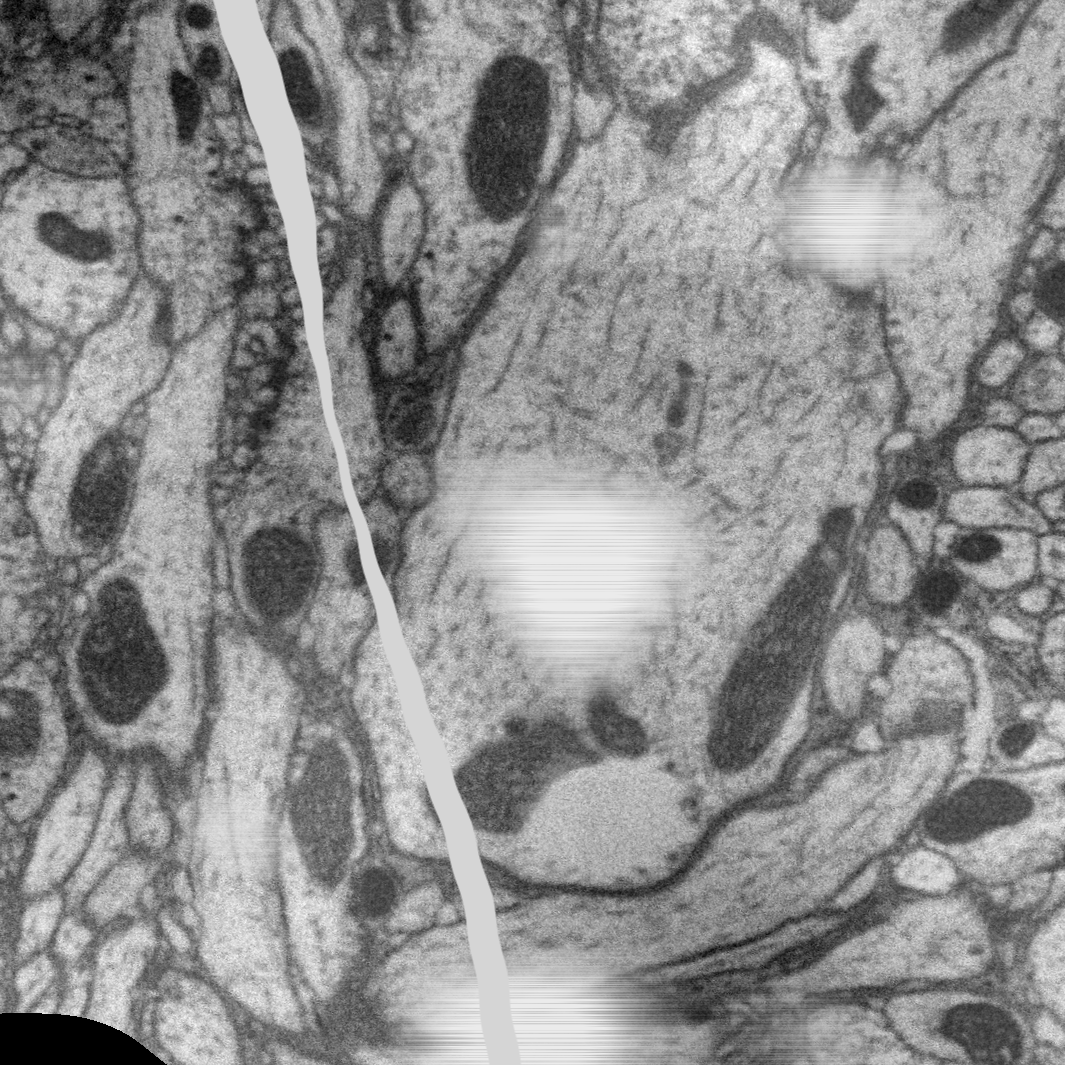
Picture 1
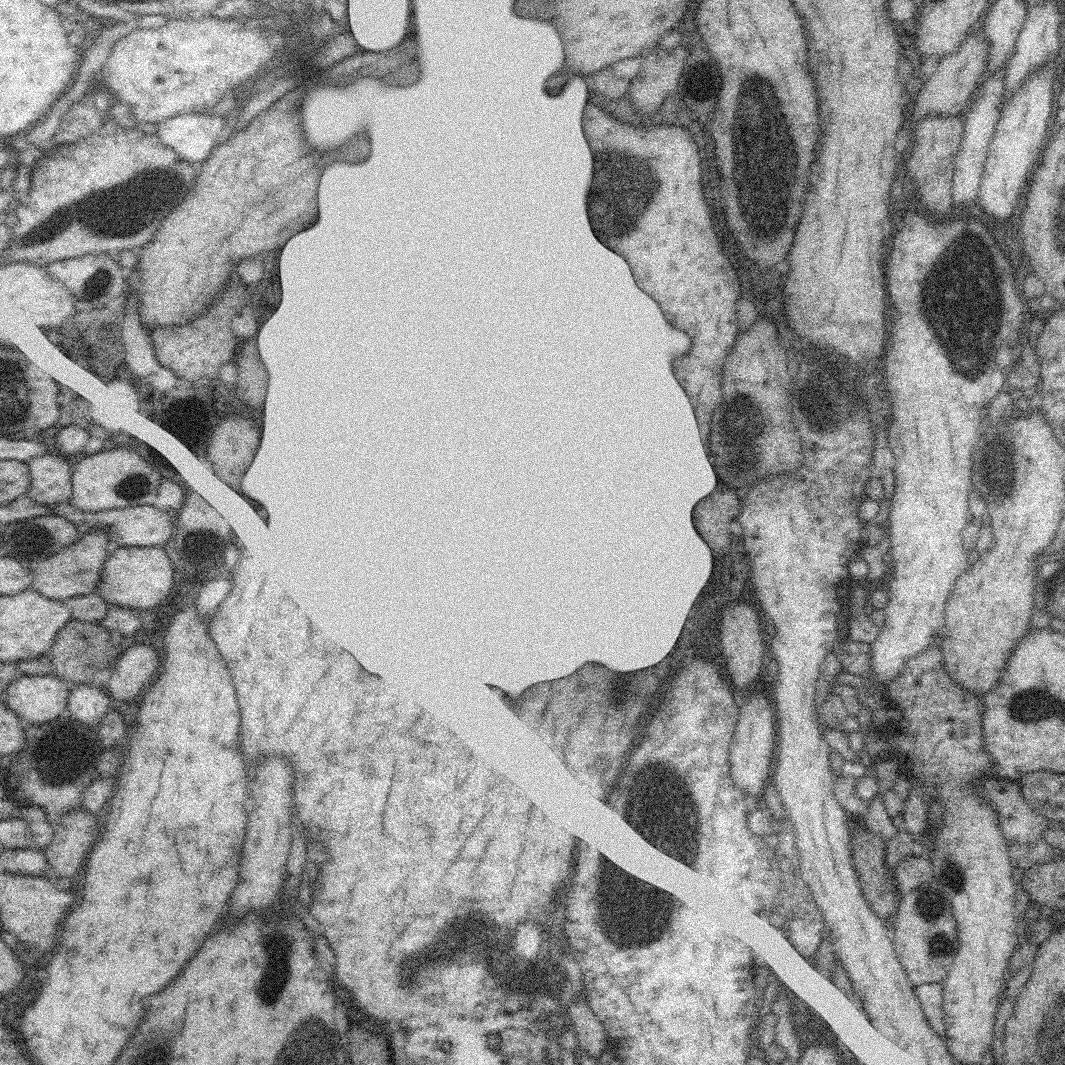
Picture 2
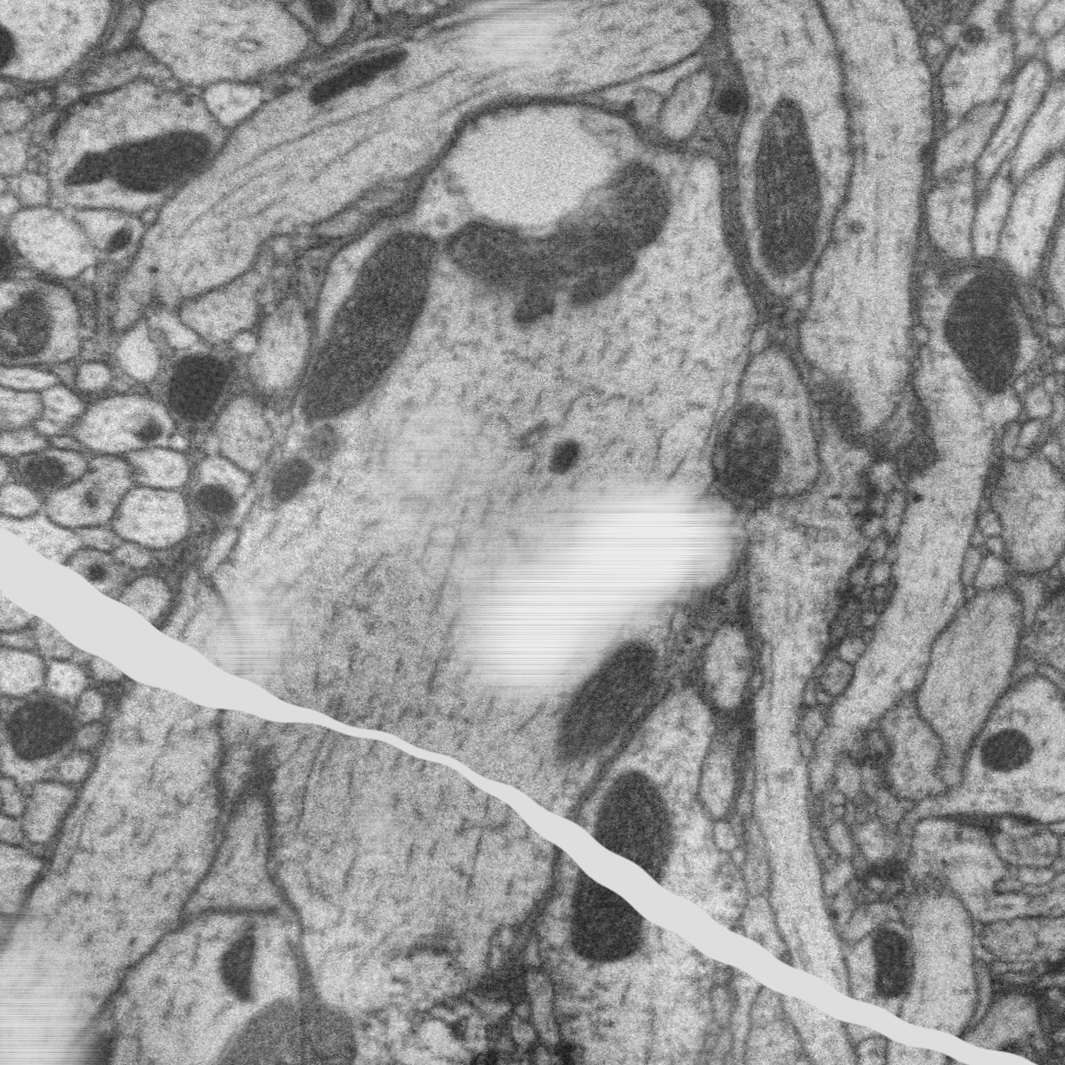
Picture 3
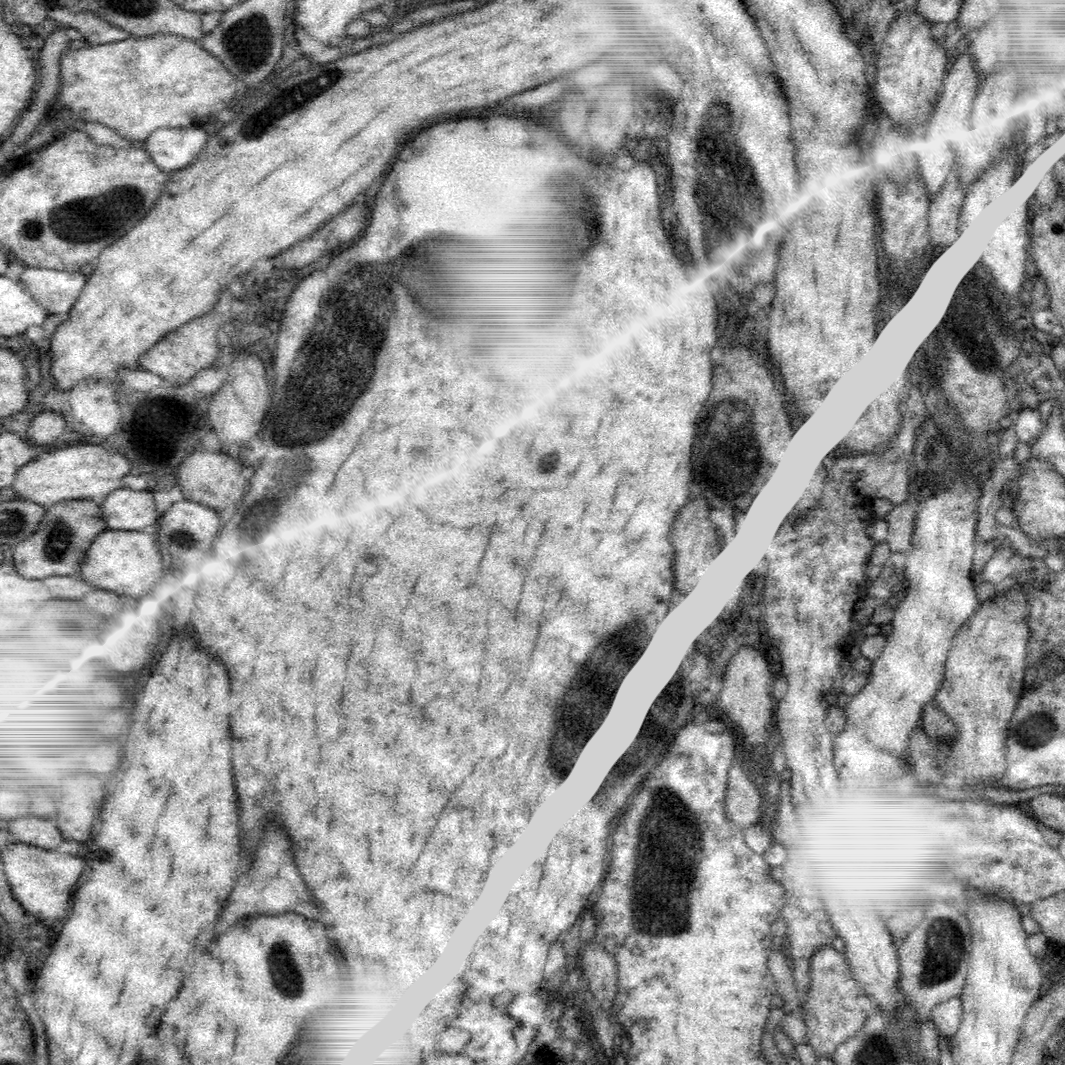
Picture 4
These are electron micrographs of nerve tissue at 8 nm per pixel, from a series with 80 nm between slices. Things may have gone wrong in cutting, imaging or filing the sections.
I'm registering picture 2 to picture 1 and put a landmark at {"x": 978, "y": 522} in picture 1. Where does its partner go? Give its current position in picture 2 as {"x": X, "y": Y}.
{"x": 139, "y": 511}

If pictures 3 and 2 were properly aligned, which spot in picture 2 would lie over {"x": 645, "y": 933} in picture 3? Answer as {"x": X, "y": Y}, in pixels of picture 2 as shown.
{"x": 679, "y": 916}

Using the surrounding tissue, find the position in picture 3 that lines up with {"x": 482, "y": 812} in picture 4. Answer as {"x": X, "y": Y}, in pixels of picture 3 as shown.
{"x": 460, "y": 826}

